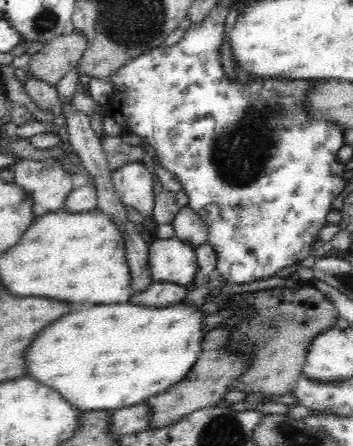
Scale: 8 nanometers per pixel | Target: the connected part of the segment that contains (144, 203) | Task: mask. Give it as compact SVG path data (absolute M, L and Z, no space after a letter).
M132 162L112 173L112 182L121 204L151 216L155 205L153 175L142 162Z

